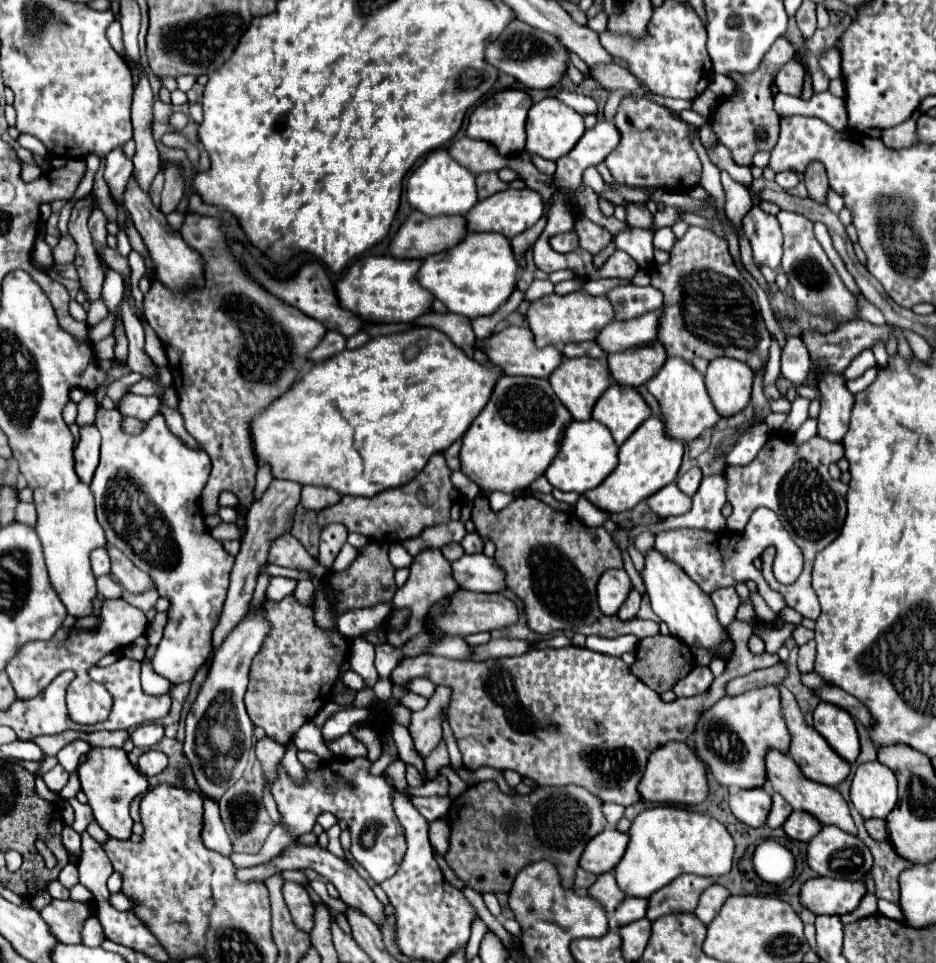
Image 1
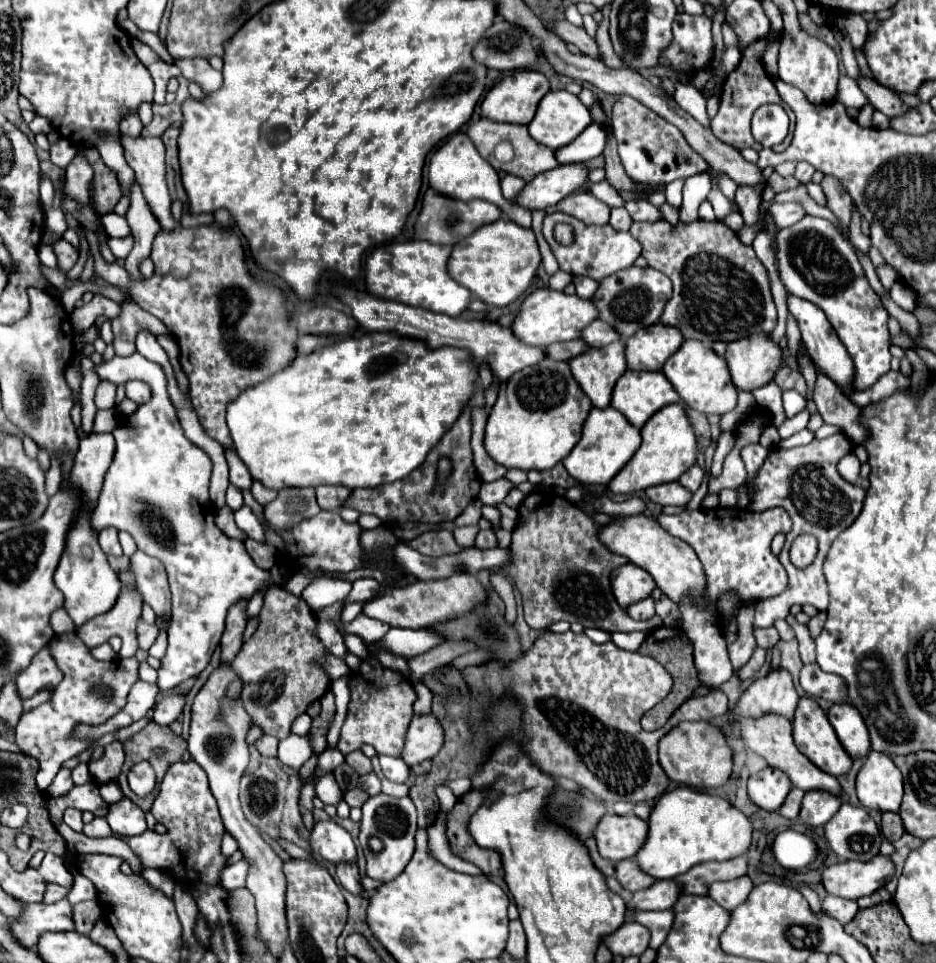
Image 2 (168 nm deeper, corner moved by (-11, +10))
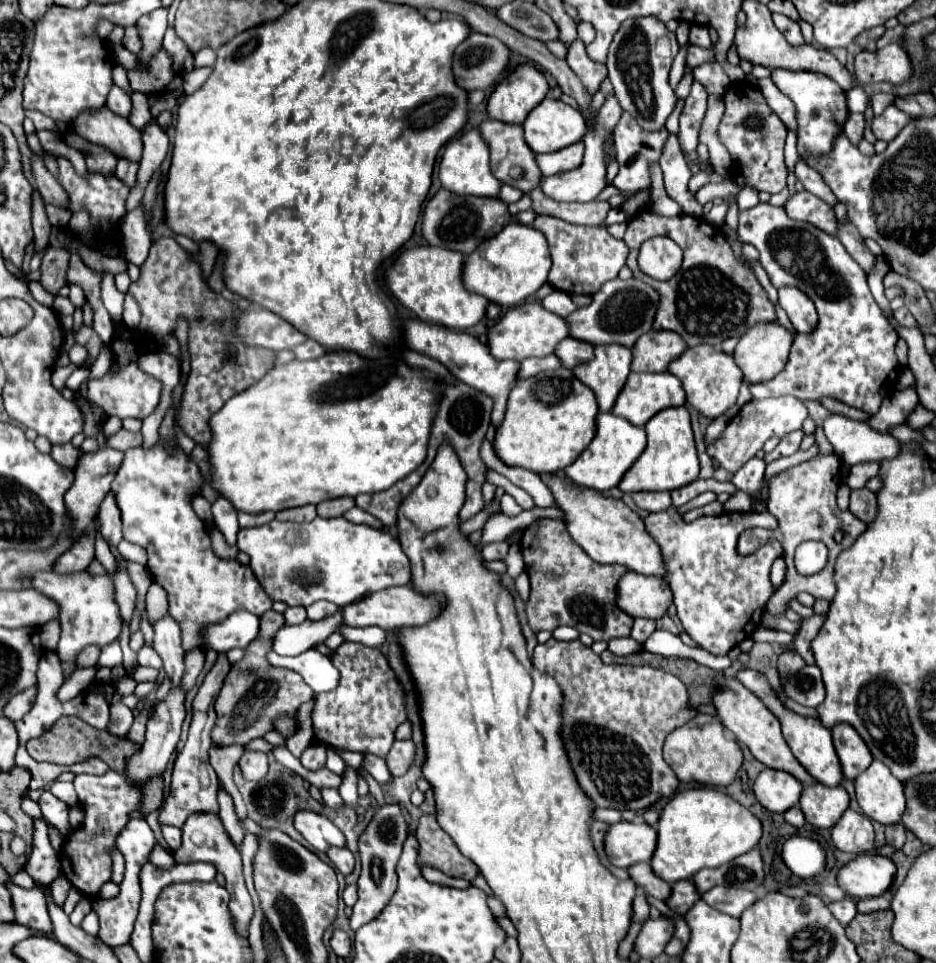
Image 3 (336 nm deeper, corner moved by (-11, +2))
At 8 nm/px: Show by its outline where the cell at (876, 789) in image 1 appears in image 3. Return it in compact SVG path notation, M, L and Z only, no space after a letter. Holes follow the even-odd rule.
M873 760L871 766L857 776L855 796L859 808L871 820L883 826L901 822L901 814L905 812L903 784L887 766L883 766L883 762Z

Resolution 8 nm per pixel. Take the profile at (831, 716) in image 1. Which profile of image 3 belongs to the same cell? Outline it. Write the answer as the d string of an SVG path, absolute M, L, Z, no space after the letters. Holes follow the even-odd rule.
M839 724L831 732L833 732L833 744L841 762L843 776L849 780L855 780L863 770L869 768L873 760L871 752L867 750L859 734L847 724Z

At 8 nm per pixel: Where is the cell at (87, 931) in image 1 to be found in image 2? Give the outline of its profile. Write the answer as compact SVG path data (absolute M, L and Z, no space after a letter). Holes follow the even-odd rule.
M81 902L73 906L73 920L77 932L89 934L91 926L95 926L95 918L101 918L101 908L97 902Z

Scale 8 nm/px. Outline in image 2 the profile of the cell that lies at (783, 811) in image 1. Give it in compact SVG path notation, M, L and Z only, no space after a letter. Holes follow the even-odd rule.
M791 788L791 792L787 794L787 798L785 798L785 802L783 802L783 806L779 808L779 812L781 812L781 816L785 816L785 818L789 818L789 820L795 820L797 816L799 816L799 810L801 810L801 798L803 798L803 790L799 790L799 788Z

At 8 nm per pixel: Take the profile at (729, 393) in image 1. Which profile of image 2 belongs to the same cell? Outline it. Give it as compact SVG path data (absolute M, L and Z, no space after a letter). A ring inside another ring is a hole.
M755 334L729 342L725 360L735 388L751 392L771 382L781 360L781 348L769 336Z

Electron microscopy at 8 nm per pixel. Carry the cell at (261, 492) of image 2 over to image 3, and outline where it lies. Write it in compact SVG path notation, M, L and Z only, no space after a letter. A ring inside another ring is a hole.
M239 512L239 528L253 528L263 526L275 518L275 512L263 512L263 514L245 514Z

